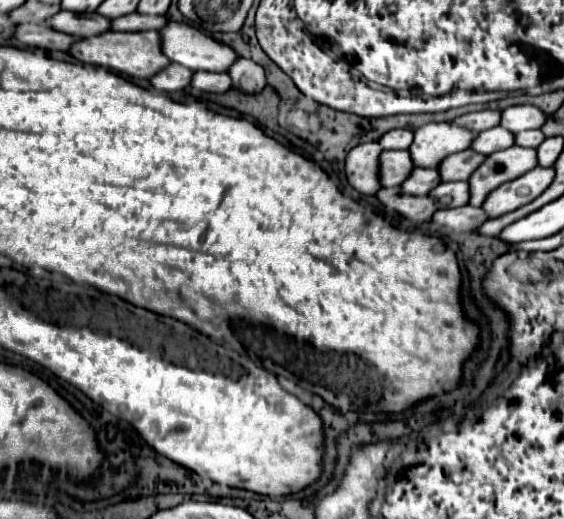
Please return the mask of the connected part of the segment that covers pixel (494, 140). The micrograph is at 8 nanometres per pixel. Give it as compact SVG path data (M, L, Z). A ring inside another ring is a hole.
M495 126L495 128L489 128L485 132L479 132L471 148L489 156L489 154L499 152L499 150L505 150L505 148L509 148L513 144L515 144L513 132L505 130L503 126Z

